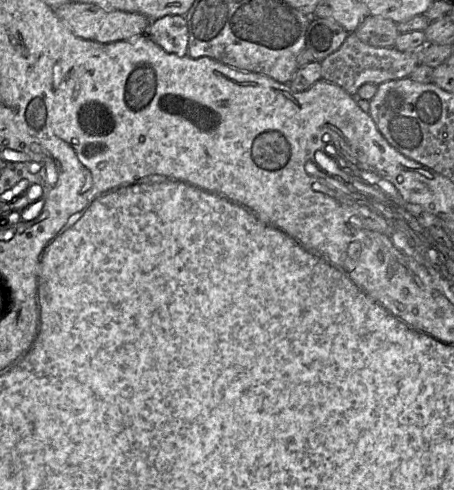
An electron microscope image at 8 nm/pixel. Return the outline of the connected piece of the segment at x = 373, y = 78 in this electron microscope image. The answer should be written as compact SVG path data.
M349 33L338 50L325 57L321 62L322 79L343 88L355 96L365 83L379 85L383 82L407 78L418 63L418 49L400 51L395 47L374 47L362 42L357 35Z

